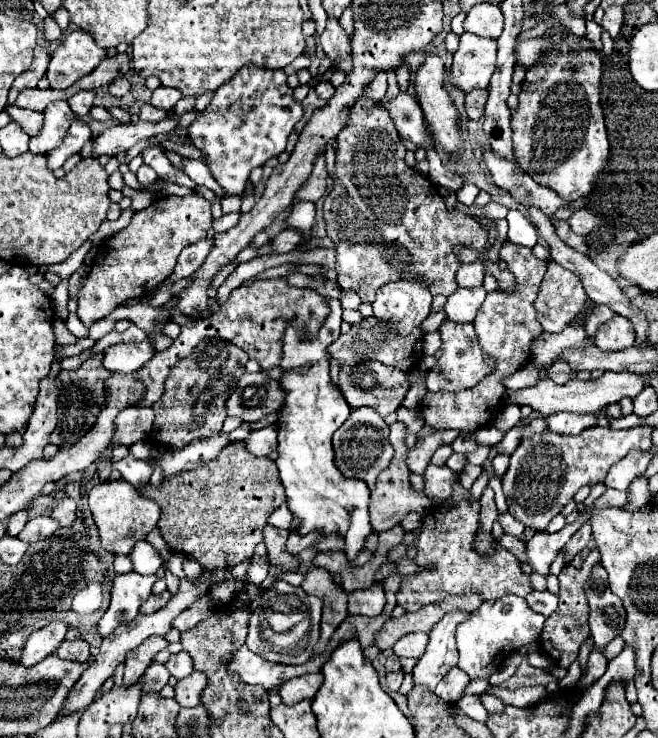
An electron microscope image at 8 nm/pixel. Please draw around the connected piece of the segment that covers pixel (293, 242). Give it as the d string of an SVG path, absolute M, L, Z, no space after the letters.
M286 230L286 232L280 232L272 242L270 242L270 248L272 248L272 254L286 254L290 250L294 250L300 242L300 234L296 234L296 230Z

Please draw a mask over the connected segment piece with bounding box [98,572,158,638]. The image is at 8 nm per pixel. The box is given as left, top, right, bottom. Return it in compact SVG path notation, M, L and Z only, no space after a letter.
M136 572L128 574L116 574L114 586L112 586L112 600L98 622L98 634L104 638L112 634L112 630L120 624L132 622L138 616L138 608L142 602L152 594L152 586L158 580L158 576L142 576Z

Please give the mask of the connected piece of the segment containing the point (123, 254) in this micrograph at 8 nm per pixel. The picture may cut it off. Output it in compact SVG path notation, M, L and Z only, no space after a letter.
M200 194L184 198L160 198L148 208L136 212L124 230L114 234L110 240L104 240L100 246L86 284L78 294L78 318L90 326L130 298L148 298L148 294L152 294L158 284L162 284L172 274L180 250L192 242L198 242L200 238L206 238L212 220L210 202Z

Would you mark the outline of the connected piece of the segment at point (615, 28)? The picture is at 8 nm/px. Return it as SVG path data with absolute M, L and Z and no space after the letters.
M608 6L604 10L604 20L602 20L602 28L612 36L616 38L618 32L620 32L620 26L622 26L622 20L624 20L624 12L622 12L622 6Z

